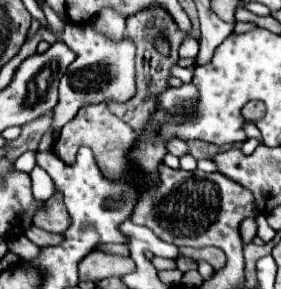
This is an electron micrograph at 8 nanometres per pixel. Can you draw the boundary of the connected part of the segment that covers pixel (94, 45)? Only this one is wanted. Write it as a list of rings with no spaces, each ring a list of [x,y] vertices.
[[[69,23],[61,35],[61,40],[78,53],[78,59],[70,65],[68,77],[60,81],[60,103],[54,109],[54,119],[50,129],[40,141],[40,151],[52,147],[52,133],[62,129],[80,107],[96,105],[96,103],[126,103],[136,89],[136,73],[134,73],[134,43],[124,37],[122,41],[110,41],[110,37],[102,37],[102,33],[94,33],[91,24]]]

